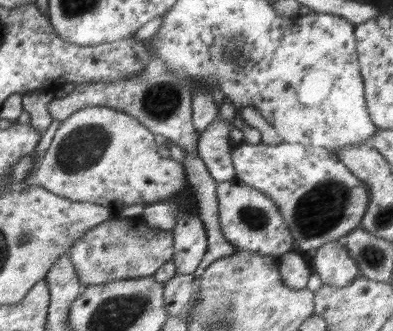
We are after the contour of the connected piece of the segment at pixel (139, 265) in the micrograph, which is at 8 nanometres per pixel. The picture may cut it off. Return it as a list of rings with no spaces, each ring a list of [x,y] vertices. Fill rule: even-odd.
[[[123,215],[113,216],[110,220],[89,229],[69,252],[73,264],[78,265],[78,273],[82,273],[82,286],[84,287],[153,276],[167,261],[172,260],[174,255],[176,255],[176,242],[172,230],[149,227],[141,216],[126,218]]]

